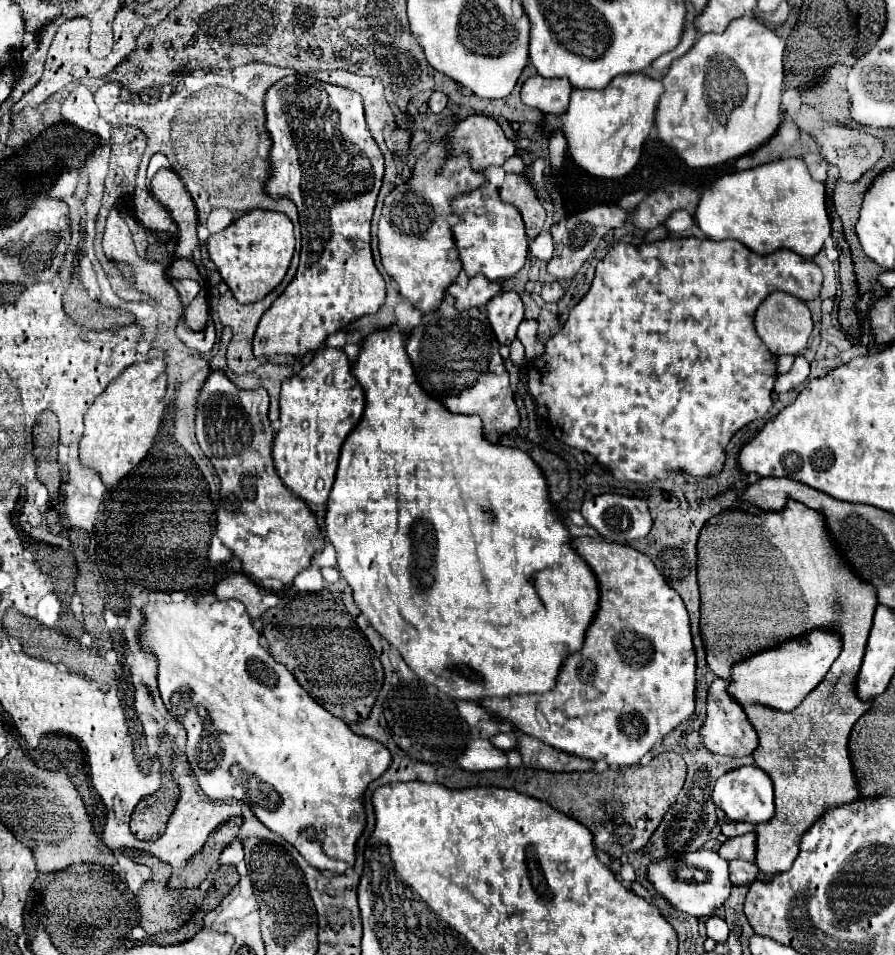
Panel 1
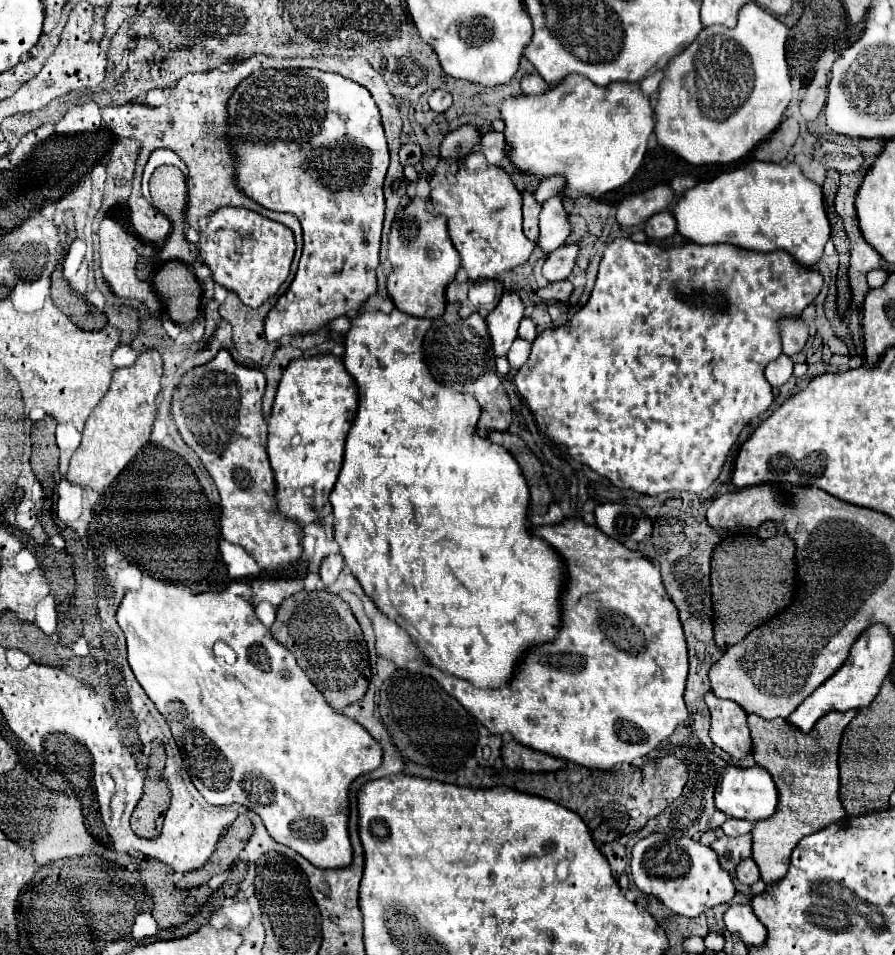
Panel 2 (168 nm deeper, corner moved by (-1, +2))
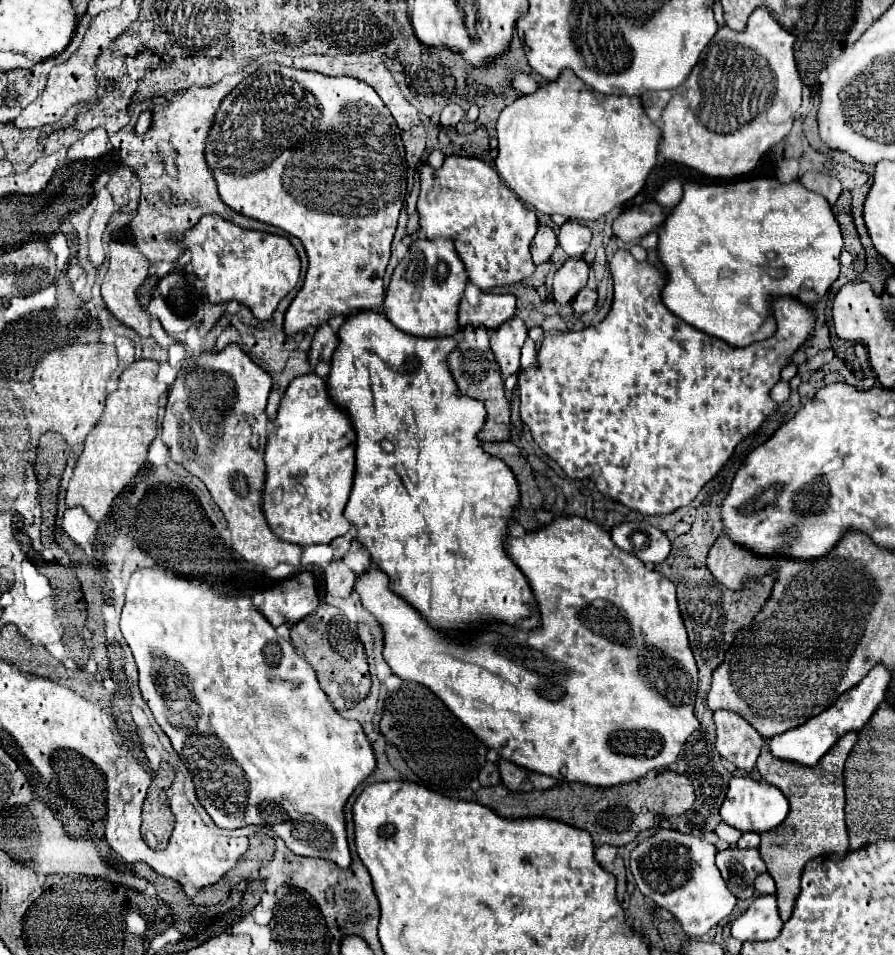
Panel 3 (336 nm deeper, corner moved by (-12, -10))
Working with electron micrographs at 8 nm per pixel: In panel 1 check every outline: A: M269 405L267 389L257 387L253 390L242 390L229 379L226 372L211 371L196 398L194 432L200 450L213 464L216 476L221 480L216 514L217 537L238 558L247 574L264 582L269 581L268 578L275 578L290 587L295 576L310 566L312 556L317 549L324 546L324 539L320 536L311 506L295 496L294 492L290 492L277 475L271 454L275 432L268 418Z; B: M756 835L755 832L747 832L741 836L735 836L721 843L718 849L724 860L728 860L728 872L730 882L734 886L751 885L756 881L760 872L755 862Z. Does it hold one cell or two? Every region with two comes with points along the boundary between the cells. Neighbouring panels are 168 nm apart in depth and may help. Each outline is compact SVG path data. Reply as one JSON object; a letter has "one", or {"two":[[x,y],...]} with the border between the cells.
{"A":"one","B":{"two":[[728,861],[740,858],[753,862]]}}

